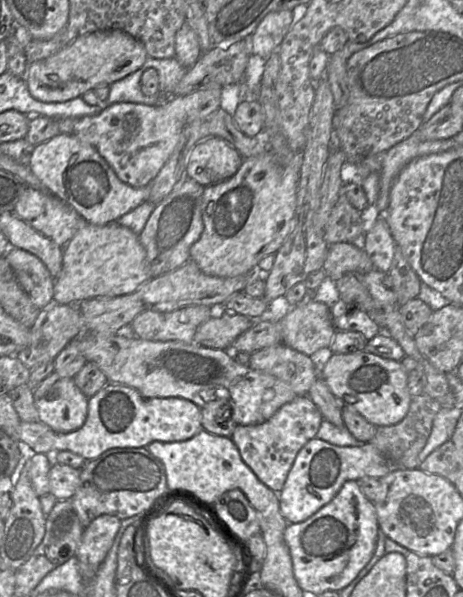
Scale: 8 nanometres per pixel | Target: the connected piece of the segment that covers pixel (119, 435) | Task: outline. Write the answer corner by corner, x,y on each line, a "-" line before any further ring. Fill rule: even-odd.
107,383
88,398
87,418
79,429
57,433
42,422
20,422
17,439
27,453
53,455
58,451
71,451
89,461
111,448
146,447
153,441
186,441
202,430
201,418
201,408
189,400
144,398
129,386

